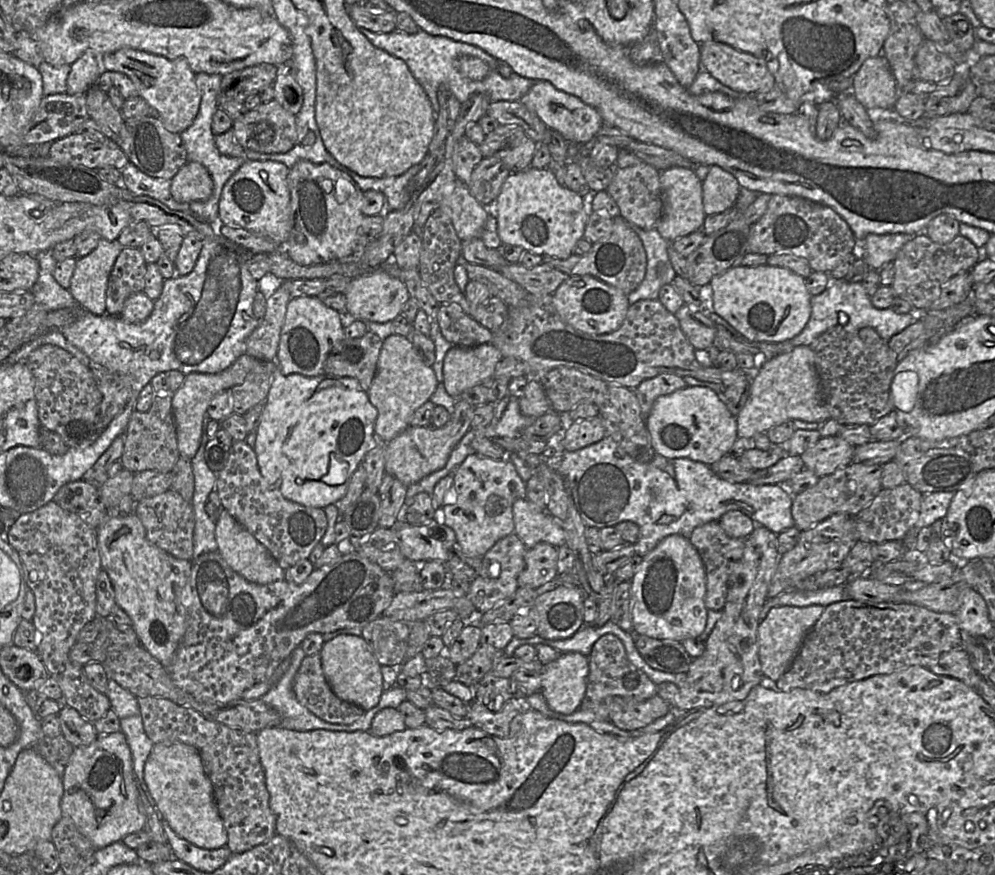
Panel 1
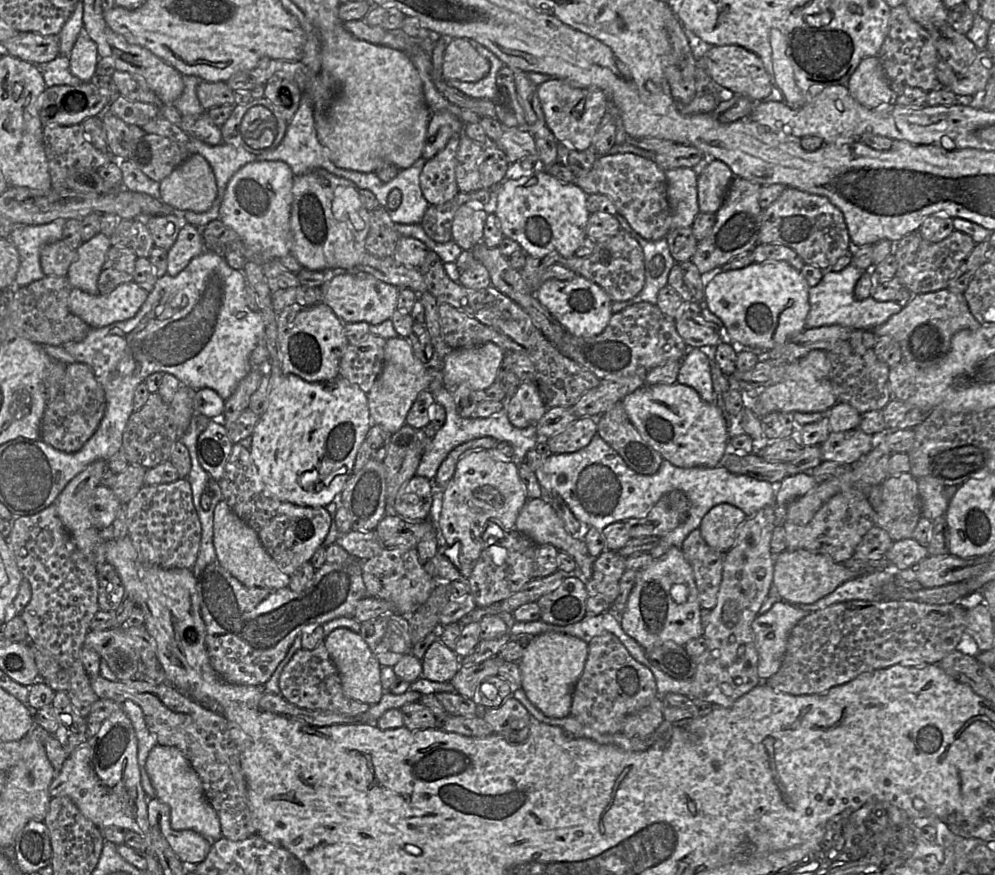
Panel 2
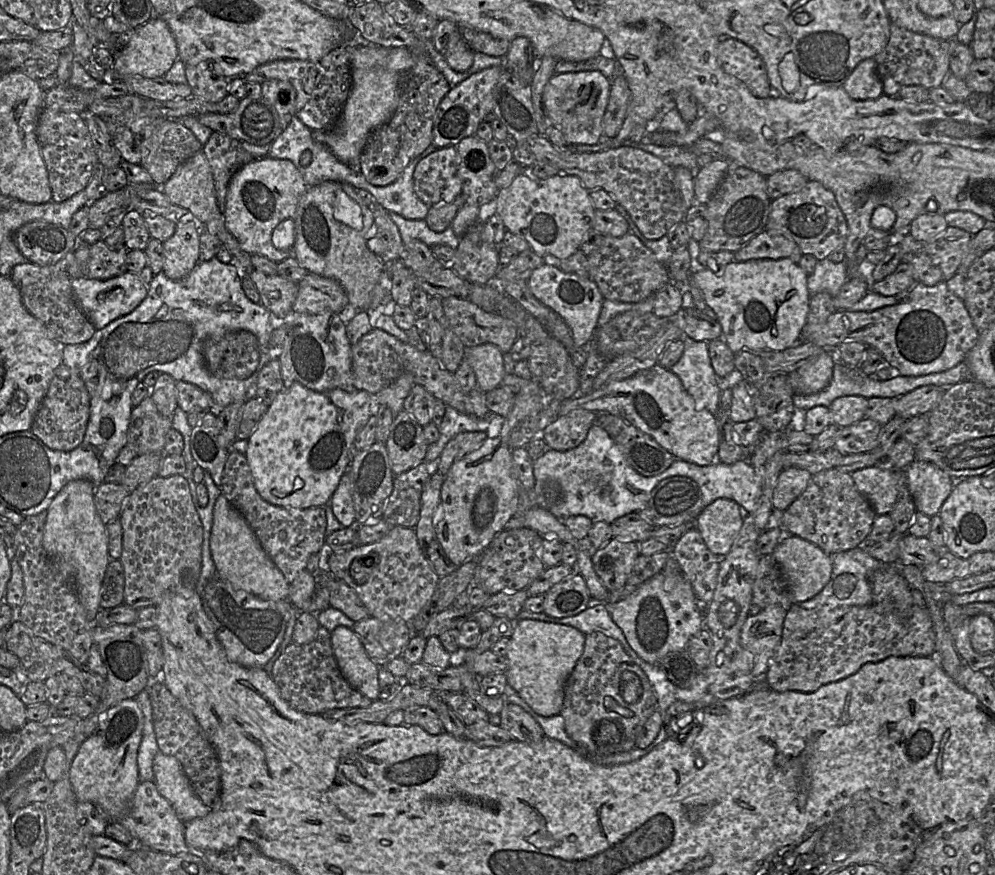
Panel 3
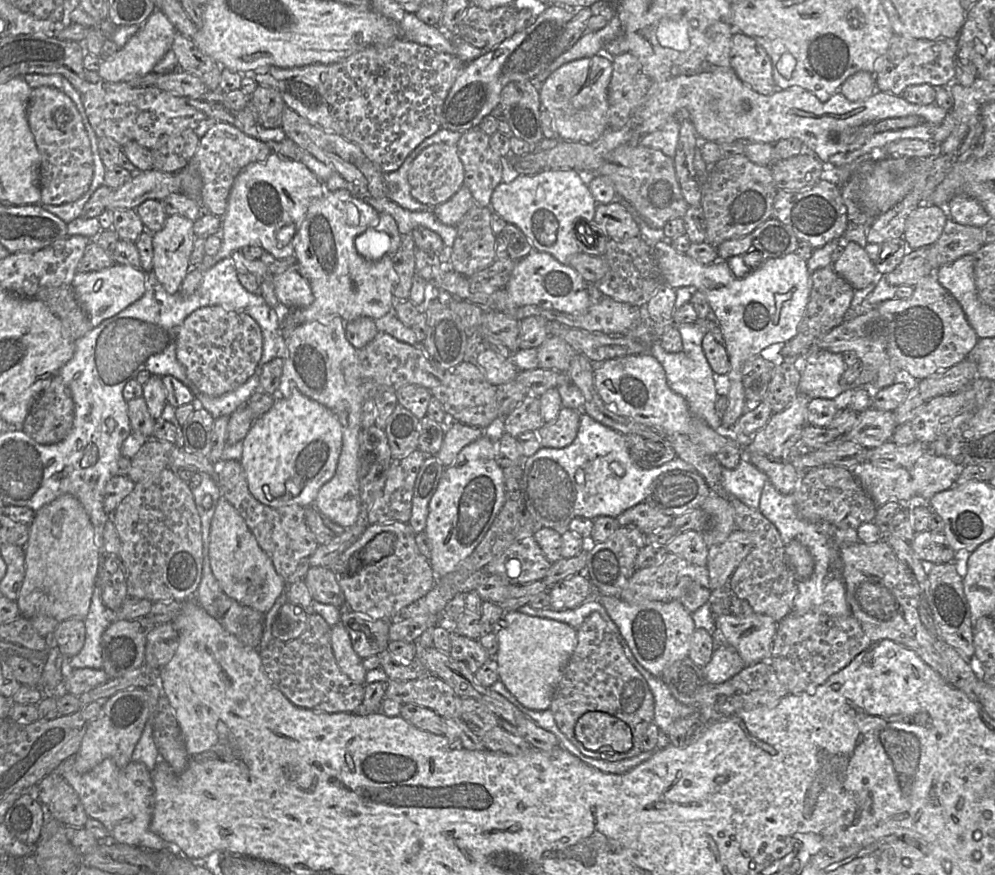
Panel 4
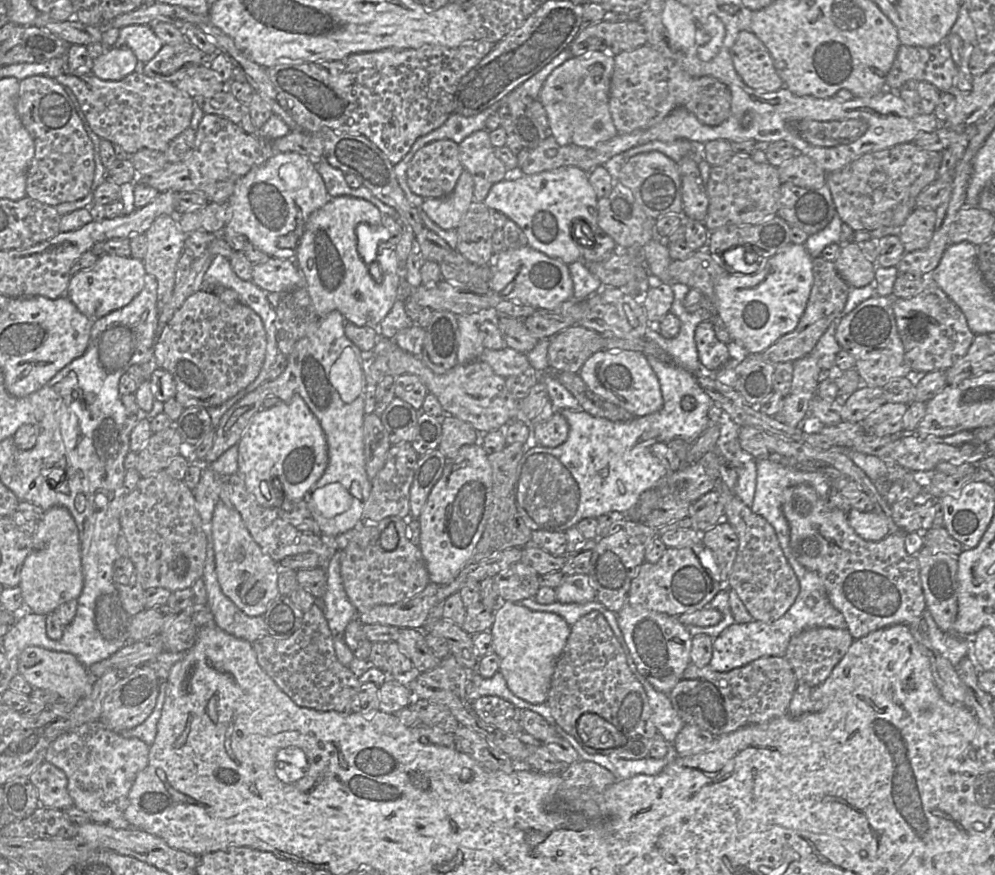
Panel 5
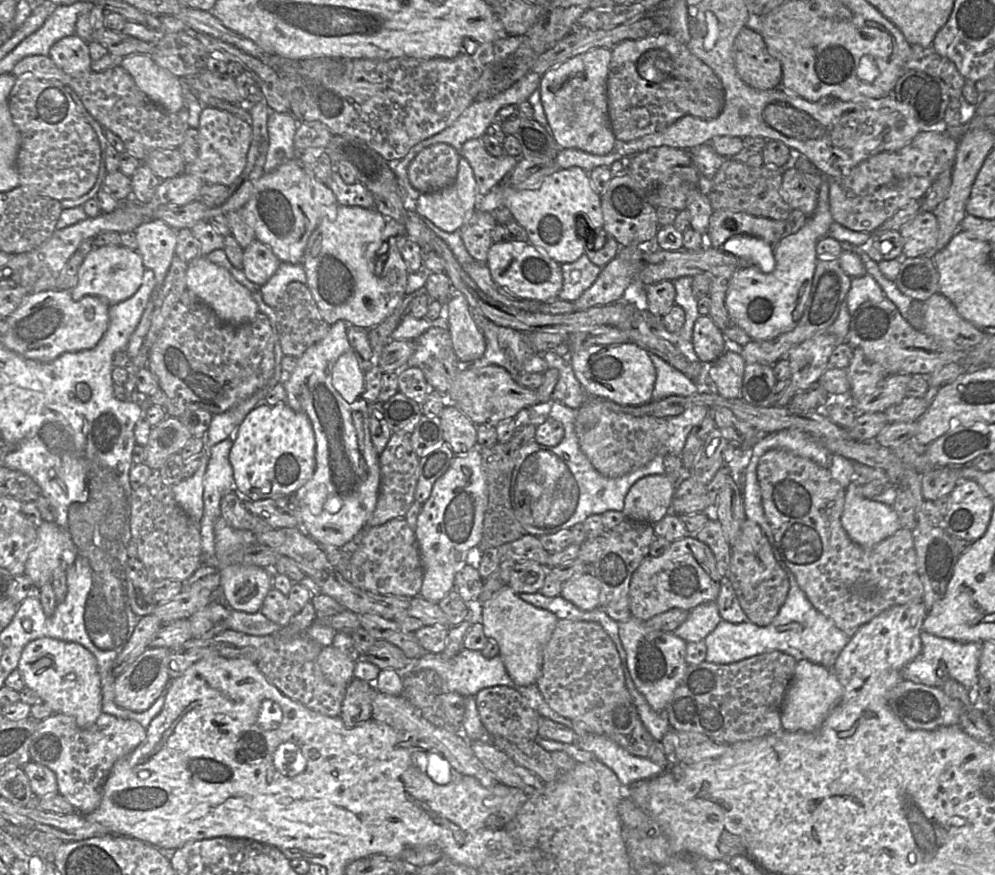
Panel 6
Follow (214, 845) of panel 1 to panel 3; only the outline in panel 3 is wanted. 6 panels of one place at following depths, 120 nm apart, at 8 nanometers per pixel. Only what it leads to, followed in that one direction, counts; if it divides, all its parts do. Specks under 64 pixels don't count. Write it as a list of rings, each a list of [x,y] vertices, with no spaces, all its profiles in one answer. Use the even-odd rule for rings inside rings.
[[[161,751],[153,760],[154,783],[183,823],[206,816],[210,808],[195,794],[177,758]]]

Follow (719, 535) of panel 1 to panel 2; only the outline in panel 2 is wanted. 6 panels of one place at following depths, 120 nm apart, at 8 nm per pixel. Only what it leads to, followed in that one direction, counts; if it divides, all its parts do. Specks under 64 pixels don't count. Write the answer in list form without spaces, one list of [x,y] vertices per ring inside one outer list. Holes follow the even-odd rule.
[[[699,529],[693,530],[685,538],[681,550],[693,569],[701,608],[712,610],[717,604],[725,553],[712,549]]]

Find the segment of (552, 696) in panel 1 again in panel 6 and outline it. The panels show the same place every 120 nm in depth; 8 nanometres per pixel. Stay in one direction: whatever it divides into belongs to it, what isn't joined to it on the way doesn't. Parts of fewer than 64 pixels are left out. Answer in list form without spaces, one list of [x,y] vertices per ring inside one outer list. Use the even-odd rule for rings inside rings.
[[[508,585],[482,604],[484,634],[489,641],[497,643],[510,678],[519,686],[537,684],[542,673],[543,652],[558,620],[552,612],[522,600]]]

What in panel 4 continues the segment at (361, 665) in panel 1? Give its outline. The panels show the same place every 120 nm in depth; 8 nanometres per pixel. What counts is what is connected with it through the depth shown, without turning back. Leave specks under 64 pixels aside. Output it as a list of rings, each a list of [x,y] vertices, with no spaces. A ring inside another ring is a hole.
[[[342,623],[332,627],[331,646],[340,670],[354,682],[366,685],[367,670],[363,659],[354,651],[350,635]]]

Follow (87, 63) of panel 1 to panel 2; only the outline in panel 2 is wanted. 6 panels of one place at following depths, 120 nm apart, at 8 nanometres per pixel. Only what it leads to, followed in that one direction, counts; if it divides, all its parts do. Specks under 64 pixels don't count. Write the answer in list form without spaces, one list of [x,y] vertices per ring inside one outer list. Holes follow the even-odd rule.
[[[81,32],[71,50],[69,61],[71,73],[83,83],[90,82],[96,74],[99,55],[96,44],[86,32]]]

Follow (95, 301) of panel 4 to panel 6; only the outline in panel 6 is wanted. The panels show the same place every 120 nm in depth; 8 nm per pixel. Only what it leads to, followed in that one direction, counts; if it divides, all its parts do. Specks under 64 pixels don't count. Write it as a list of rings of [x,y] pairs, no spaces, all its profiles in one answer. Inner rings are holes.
[[[102,246],[91,251],[78,270],[76,286],[70,291],[74,301],[84,296],[96,296],[109,305],[125,301],[134,295],[141,286],[144,265],[140,253],[121,246]]]

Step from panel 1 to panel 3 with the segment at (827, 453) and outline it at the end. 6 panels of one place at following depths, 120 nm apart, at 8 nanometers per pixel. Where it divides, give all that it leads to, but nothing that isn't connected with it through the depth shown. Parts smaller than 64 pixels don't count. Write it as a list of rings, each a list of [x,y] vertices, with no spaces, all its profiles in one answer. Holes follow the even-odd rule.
[[[864,417],[852,425],[843,427],[833,447],[844,456],[870,452],[878,445],[881,428],[882,425],[875,420]]]

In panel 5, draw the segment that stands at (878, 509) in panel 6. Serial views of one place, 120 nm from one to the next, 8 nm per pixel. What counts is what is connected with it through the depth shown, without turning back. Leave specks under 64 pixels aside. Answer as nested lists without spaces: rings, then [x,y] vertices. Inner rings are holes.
[[[873,510],[861,512],[849,511],[848,522],[858,536],[866,541],[878,542],[886,538],[893,530],[898,530],[891,517]]]

